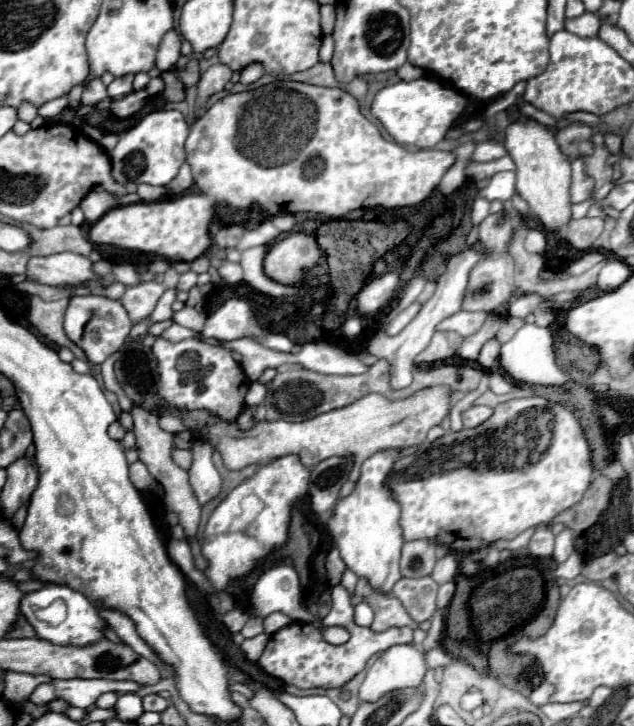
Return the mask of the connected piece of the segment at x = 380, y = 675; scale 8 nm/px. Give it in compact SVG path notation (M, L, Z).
M415 644L393 646L383 652L367 670L367 678L359 688L361 702L377 702L383 694L401 688L419 688L427 672L425 658Z

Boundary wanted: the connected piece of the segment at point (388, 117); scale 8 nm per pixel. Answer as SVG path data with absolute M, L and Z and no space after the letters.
M417 78L411 82L397 82L381 88L371 104L371 114L385 126L385 130L399 144L409 144L417 148L433 148L443 140L445 132L453 126L453 122L463 112L467 100L465 96L449 86L443 86L435 78Z

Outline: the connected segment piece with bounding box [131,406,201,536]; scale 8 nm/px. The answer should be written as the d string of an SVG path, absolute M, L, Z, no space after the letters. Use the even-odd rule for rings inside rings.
M133 406L133 422L135 422L135 438L137 438L137 452L139 452L139 460L147 466L147 470L151 472L151 476L163 486L165 490L165 506L167 510L173 510L177 516L179 516L179 524L185 528L185 534L187 536L195 536L197 532L197 526L199 526L199 518L201 518L201 504L197 502L195 498L195 492L193 488L189 486L189 476L187 476L187 470L179 468L173 460L171 460L171 450L173 450L173 434L165 432L159 422L157 422L157 416L139 408L139 406Z

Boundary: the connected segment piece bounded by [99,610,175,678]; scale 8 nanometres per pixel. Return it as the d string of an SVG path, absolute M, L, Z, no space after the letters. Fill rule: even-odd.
M101 610L99 614L107 620L107 624L117 632L117 636L119 636L125 644L129 644L137 654L141 654L141 656L145 656L147 660L151 660L155 666L159 666L159 672L161 672L163 678L171 678L171 676L175 674L173 666L165 664L165 662L147 646L147 642L137 634L135 624L133 624L133 620L131 620L127 614L123 614L123 612L119 612L119 610Z

